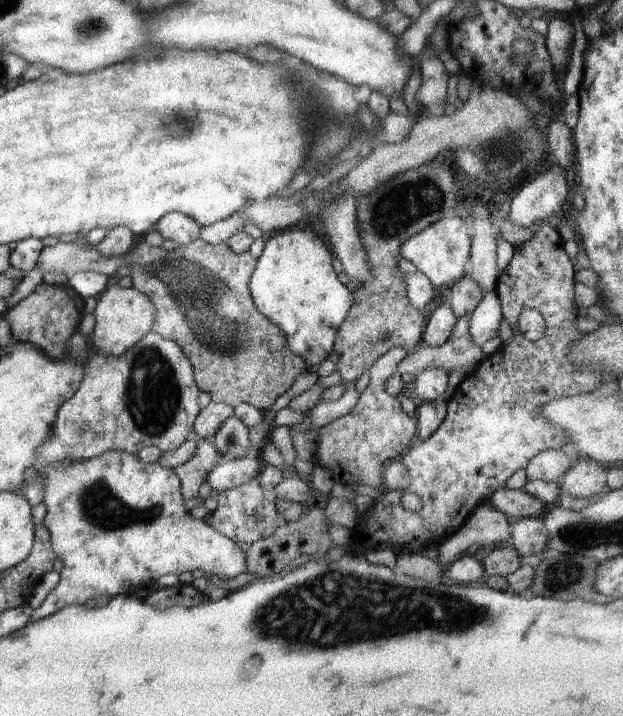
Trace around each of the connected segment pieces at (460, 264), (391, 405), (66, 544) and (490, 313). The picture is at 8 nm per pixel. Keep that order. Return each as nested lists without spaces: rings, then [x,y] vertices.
[[[444,217],[416,236],[410,236],[402,246],[400,255],[410,260],[417,270],[422,272],[434,286],[449,286],[469,274],[470,234],[466,227],[466,218]]]
[[[393,348],[376,360],[370,371],[370,382],[360,392],[356,406],[344,416],[320,429],[316,462],[327,468],[331,475],[345,485],[366,484],[382,492],[385,490],[382,474],[386,464],[402,456],[417,440],[417,419],[402,411],[397,397],[386,391],[385,383],[396,374],[398,364],[408,353],[404,348]]]
[[[122,450],[104,452],[84,462],[50,468],[46,474],[44,526],[50,532],[52,548],[62,560],[61,579],[43,604],[32,611],[30,620],[52,616],[70,604],[83,605],[90,598],[116,596],[131,592],[133,587],[164,575],[179,576],[202,570],[224,580],[246,572],[246,555],[233,540],[216,532],[204,519],[195,519],[186,510],[182,484],[174,469],[159,462],[144,463],[137,454]]]
[[[488,292],[471,312],[469,332],[472,342],[482,348],[488,340],[499,336],[502,318],[501,302],[497,292]]]

